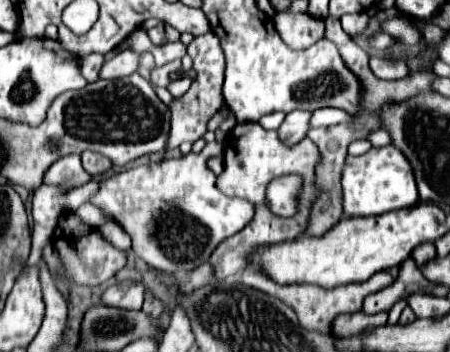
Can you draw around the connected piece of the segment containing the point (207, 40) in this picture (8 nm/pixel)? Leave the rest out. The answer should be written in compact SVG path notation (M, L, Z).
M206 32L202 36L196 36L190 44L188 44L188 56L194 58L194 70L196 70L196 78L190 86L190 90L180 96L174 98L170 108L172 120L170 120L170 136L166 142L166 152L178 148L182 142L196 142L206 134L206 126L208 120L224 106L224 96L222 96L222 82L224 82L224 52L220 48L220 40L214 32Z

